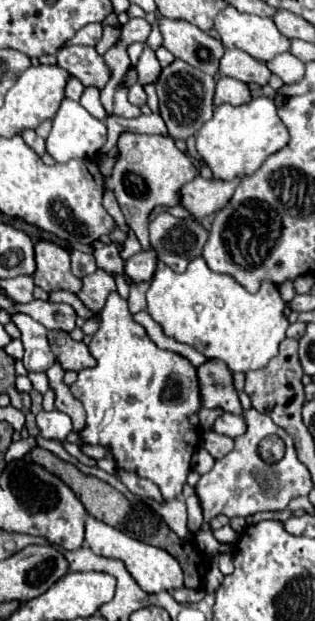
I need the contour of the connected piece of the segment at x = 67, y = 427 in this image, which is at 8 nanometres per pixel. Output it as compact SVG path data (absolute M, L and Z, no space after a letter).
M41 411L37 415L37 427L45 439L57 439L57 441L65 441L65 437L73 429L71 419L61 411Z

